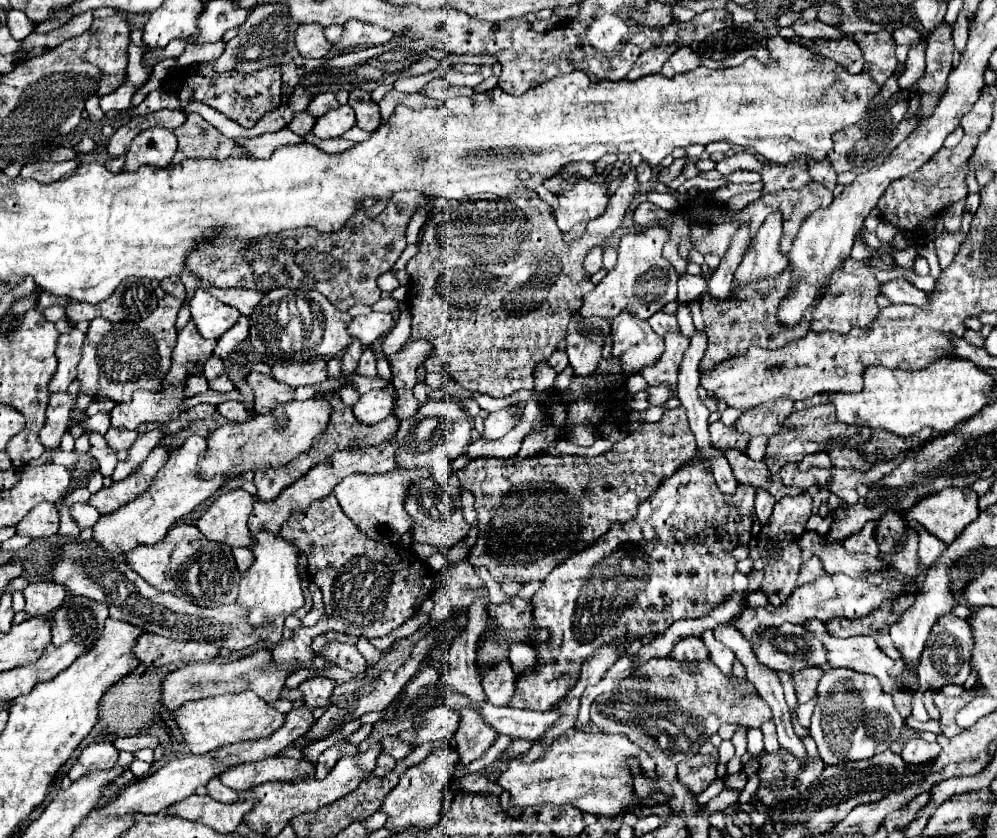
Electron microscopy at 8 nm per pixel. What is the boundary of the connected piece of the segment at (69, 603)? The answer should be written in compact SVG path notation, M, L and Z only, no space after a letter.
M66 596L62 606L54 614L52 644L60 646L64 642L76 642L84 646L96 644L102 636L104 620L108 616L108 606L104 602L94 602L82 596Z

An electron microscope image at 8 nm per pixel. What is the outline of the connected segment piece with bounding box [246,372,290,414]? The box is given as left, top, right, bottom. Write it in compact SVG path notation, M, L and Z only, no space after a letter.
M250 372L246 382L250 384L256 396L256 412L260 414L260 406L274 406L274 396L290 396L290 386L284 382L276 382L272 376Z

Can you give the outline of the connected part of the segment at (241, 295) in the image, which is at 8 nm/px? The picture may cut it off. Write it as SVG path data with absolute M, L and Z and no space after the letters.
M204 284L204 288L212 296L220 298L224 304L238 308L240 314L242 316L248 316L248 318L252 316L254 308L264 298L264 292L260 292L260 290L248 290L248 288L228 288L228 290L222 290L222 288L212 288L210 284Z

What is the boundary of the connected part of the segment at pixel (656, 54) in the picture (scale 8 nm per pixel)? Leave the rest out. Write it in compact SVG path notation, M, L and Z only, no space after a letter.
M674 42L674 44L666 46L666 48L650 48L650 50L644 50L644 52L638 56L634 68L628 72L626 78L628 78L628 80L636 80L636 78L642 78L642 76L646 76L646 74L660 72L660 68L664 66L664 62L674 54L674 50L676 50L678 46L680 46L680 44Z

